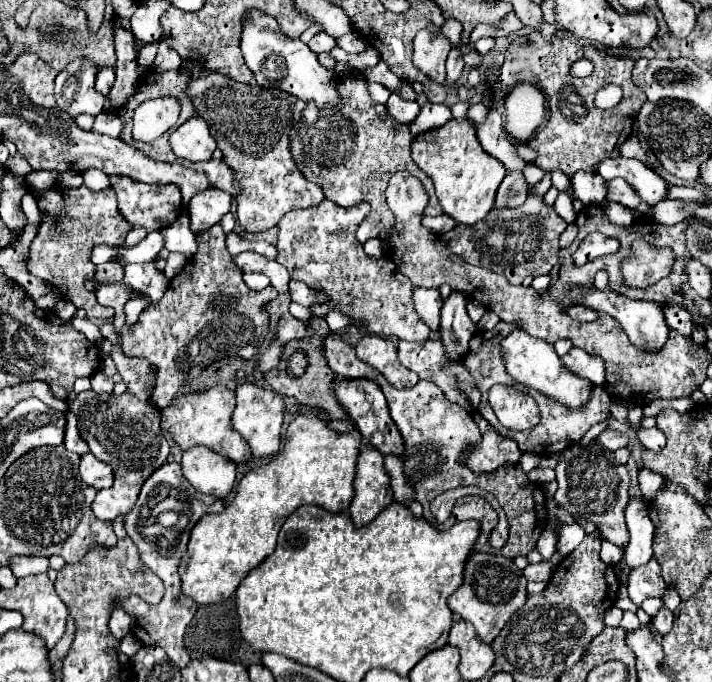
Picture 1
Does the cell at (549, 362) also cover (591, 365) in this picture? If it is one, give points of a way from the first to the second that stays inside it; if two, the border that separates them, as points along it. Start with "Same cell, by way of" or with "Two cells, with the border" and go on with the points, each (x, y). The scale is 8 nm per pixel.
Two cells, with the border (561, 358), (562, 365), (569, 372), (572, 372), (573, 374), (575, 374), (575, 376), (578, 376), (579, 378), (588, 380), (595, 387)

